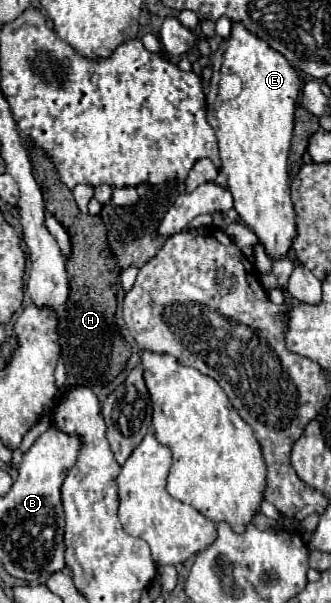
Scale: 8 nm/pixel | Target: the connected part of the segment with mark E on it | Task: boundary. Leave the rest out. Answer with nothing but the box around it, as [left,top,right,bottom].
[206,22,300,260]

